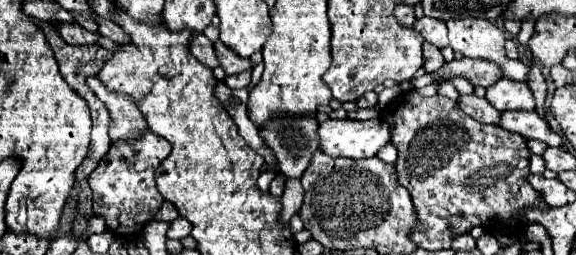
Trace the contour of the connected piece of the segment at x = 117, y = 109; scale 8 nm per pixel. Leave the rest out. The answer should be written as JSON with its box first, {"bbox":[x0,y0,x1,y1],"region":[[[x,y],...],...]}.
{"bbox":[88,77,148,139],"region":[[[98,77],[88,79],[88,87],[96,93],[98,99],[104,101],[104,105],[110,111],[110,139],[136,139],[140,131],[144,131],[148,125],[144,121],[144,115],[136,107],[136,103],[128,95],[118,95],[108,91]]]}

